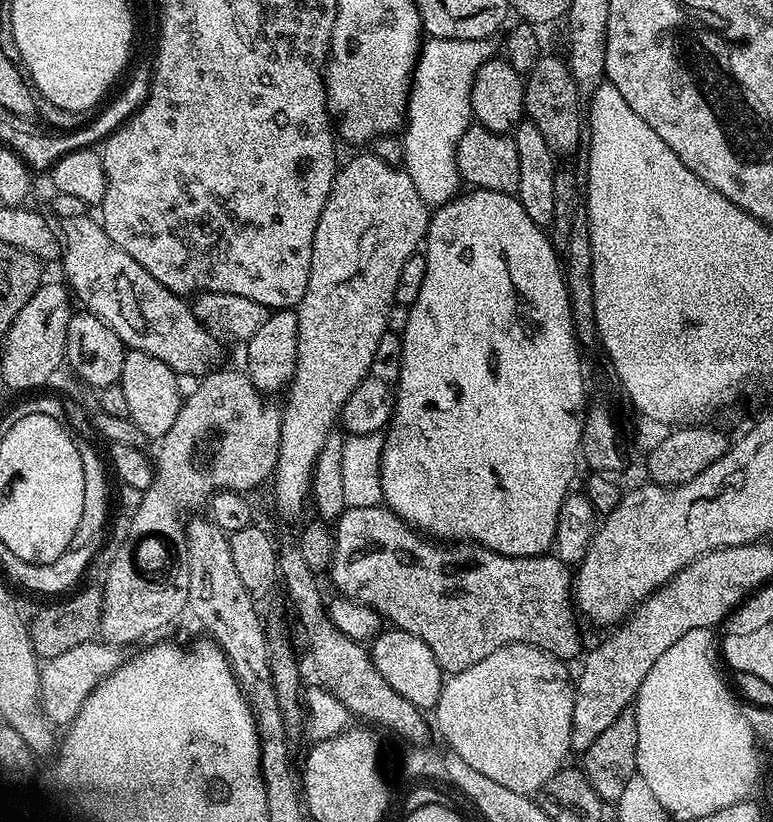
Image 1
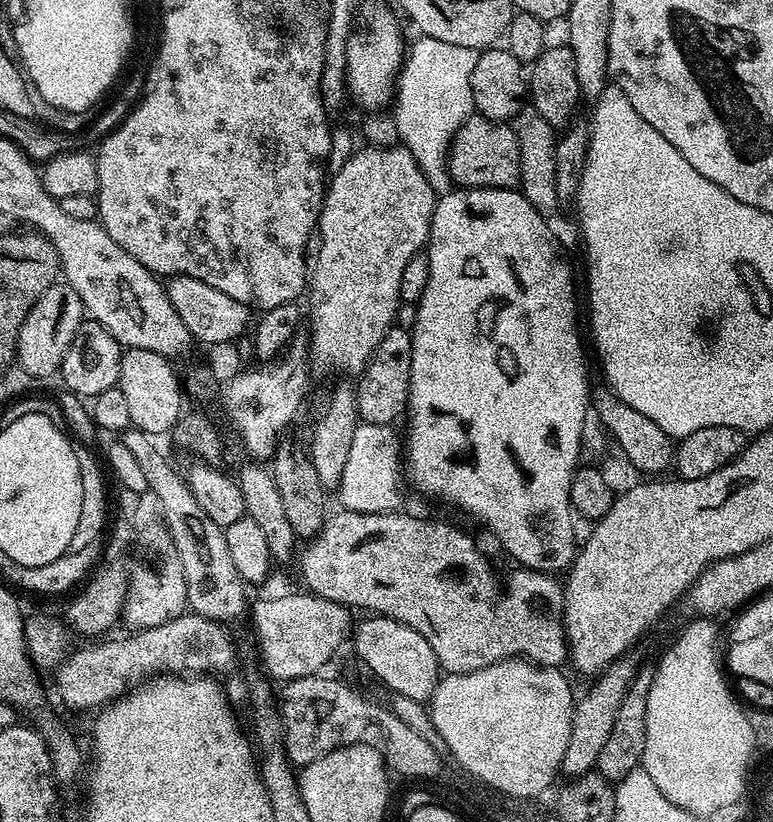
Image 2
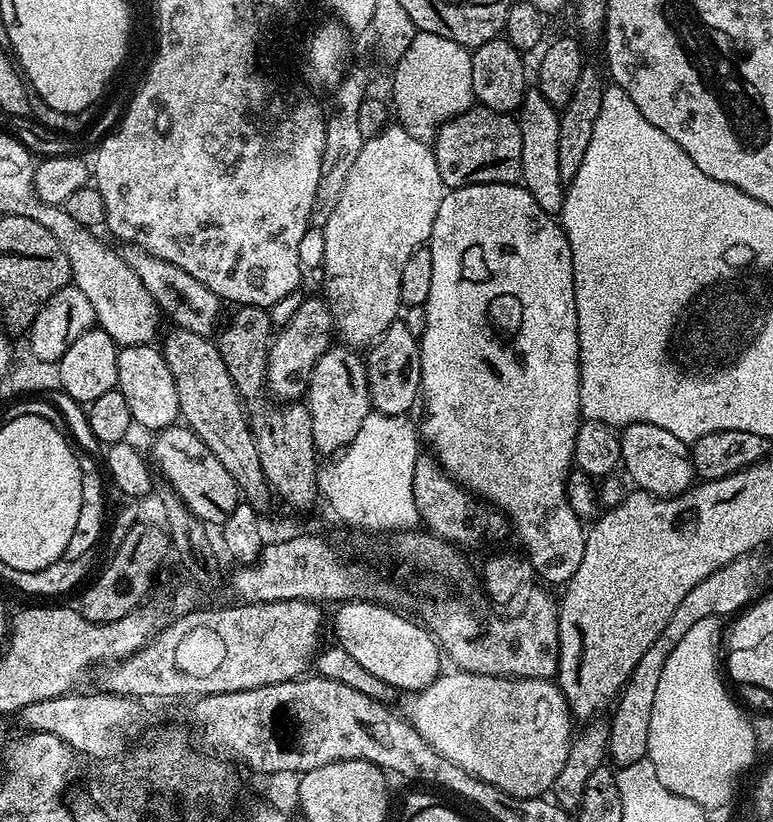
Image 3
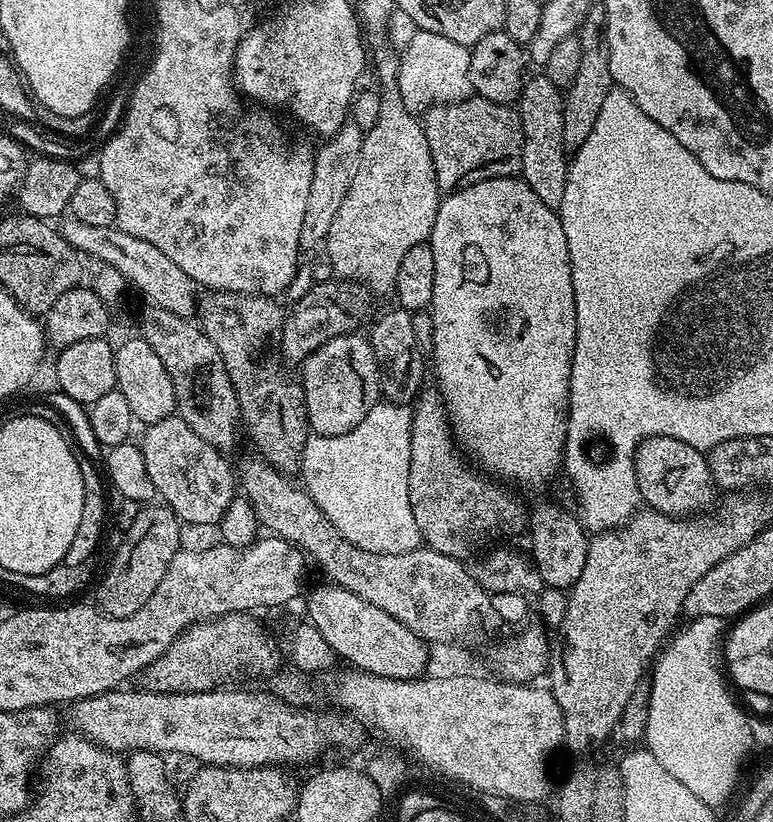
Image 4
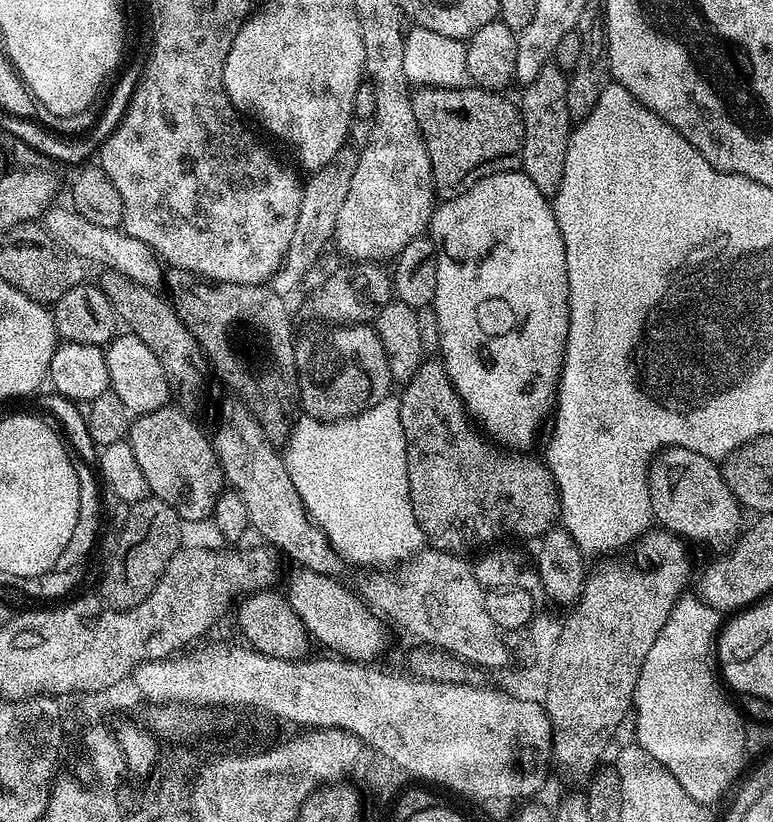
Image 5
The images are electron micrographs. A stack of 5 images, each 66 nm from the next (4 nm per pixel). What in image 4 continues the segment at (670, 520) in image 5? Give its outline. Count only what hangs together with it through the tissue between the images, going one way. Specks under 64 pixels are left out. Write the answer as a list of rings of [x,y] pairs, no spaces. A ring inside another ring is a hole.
[[[647,436],[634,457],[634,474],[638,478],[640,499],[653,512],[667,516],[687,517],[699,513],[712,500],[714,485],[708,457],[701,449],[686,446],[678,438]]]

